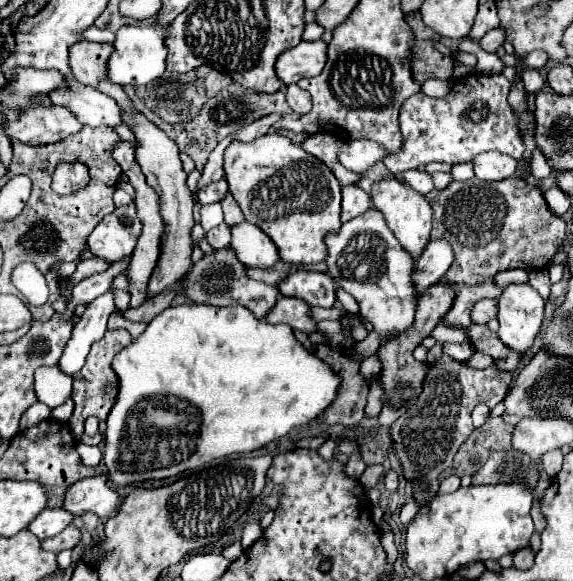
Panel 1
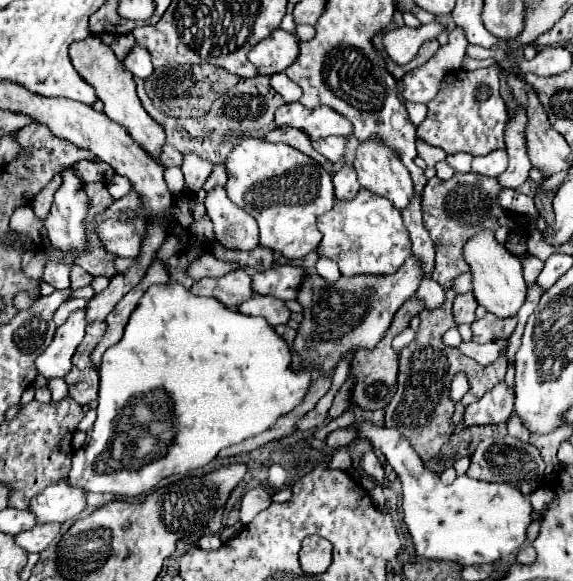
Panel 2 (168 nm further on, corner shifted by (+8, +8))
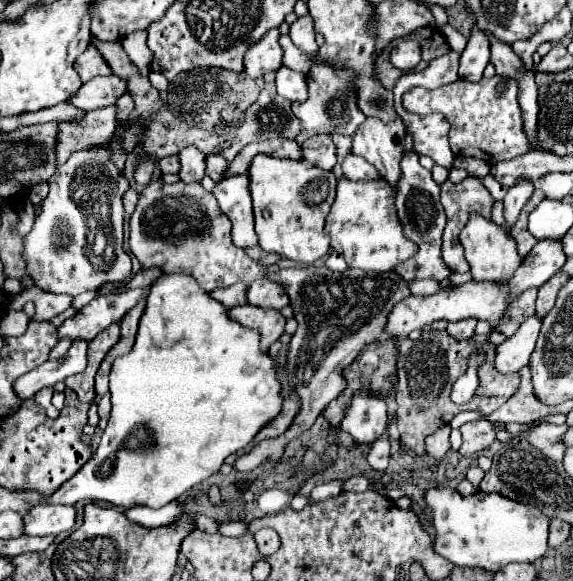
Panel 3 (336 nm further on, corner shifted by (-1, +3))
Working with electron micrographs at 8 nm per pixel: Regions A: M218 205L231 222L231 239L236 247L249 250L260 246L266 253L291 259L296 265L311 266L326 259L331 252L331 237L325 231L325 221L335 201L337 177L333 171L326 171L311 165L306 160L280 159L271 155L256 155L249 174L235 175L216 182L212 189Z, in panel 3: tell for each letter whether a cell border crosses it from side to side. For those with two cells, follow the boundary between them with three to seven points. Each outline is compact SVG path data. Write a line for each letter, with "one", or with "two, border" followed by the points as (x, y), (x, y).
A: two, border (249, 174), (249, 191), (258, 245)

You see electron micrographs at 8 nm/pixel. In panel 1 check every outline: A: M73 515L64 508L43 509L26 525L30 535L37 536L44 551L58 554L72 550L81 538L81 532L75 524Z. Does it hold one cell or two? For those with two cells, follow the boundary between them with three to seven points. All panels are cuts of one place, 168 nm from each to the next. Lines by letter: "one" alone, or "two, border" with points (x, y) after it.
A: two, border (74, 523), (69, 523), (61, 531), (40, 541)

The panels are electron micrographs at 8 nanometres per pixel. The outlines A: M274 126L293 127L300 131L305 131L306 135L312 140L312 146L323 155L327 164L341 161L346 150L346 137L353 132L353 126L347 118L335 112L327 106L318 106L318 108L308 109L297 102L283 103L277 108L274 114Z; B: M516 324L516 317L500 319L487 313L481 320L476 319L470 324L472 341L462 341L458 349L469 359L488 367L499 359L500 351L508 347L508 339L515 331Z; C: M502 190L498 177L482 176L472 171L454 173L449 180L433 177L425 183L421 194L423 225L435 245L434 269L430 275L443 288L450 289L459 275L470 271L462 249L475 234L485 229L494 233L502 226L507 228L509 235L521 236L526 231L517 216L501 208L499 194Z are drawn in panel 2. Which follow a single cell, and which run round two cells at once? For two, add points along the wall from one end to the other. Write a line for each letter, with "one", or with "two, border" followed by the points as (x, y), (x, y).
A: two, border (345, 137), (342, 135), (328, 135), (312, 141)
B: two, border (471, 341), (485, 343), (502, 337), (507, 341)
C: one

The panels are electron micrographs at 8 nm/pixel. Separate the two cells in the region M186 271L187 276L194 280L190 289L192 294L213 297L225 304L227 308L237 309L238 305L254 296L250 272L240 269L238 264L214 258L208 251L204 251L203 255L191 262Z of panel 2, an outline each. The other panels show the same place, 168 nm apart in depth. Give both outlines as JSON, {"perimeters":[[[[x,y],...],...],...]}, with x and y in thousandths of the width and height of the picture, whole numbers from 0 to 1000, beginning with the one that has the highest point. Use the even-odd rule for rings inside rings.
{"perimeters":[[[[356,432],[354,439],[340,446],[326,458],[326,475],[335,478],[339,485],[346,485],[358,477],[384,477],[396,468],[419,463],[419,456],[401,449],[382,448],[373,444],[363,432]]],[[[422,463],[384,477],[351,478],[339,485],[332,501],[346,509],[372,511],[405,532],[414,532],[415,525],[443,509],[440,473]]]]}

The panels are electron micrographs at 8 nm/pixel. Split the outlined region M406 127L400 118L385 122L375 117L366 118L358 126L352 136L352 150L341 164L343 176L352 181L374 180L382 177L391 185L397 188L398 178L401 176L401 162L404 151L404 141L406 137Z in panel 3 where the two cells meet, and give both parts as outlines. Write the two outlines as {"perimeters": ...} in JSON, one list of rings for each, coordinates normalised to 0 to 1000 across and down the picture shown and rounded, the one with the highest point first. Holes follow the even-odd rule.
{"perimeters":[[[[654,201],[639,203],[613,232],[613,263],[644,277],[682,324],[693,324],[709,231],[698,203],[677,210]]],[[[607,263],[607,269],[595,282],[595,287],[599,303],[604,303],[614,312],[646,312],[661,305],[661,298],[653,284],[646,282],[644,277],[639,277],[637,272],[618,267],[618,263]]]]}

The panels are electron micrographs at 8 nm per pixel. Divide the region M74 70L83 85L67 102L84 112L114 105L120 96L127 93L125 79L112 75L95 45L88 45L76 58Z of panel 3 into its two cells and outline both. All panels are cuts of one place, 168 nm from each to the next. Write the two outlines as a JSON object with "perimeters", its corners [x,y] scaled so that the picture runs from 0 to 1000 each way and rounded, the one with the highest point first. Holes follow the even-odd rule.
{"perimeters":[[[[154,77],[150,86],[133,100],[129,120],[136,124],[143,141],[157,139],[169,131],[195,129],[192,115],[185,110],[166,77]]],[[[197,129],[169,131],[145,141],[138,158],[117,176],[152,193],[202,179],[216,160],[222,160],[218,136]]]]}

